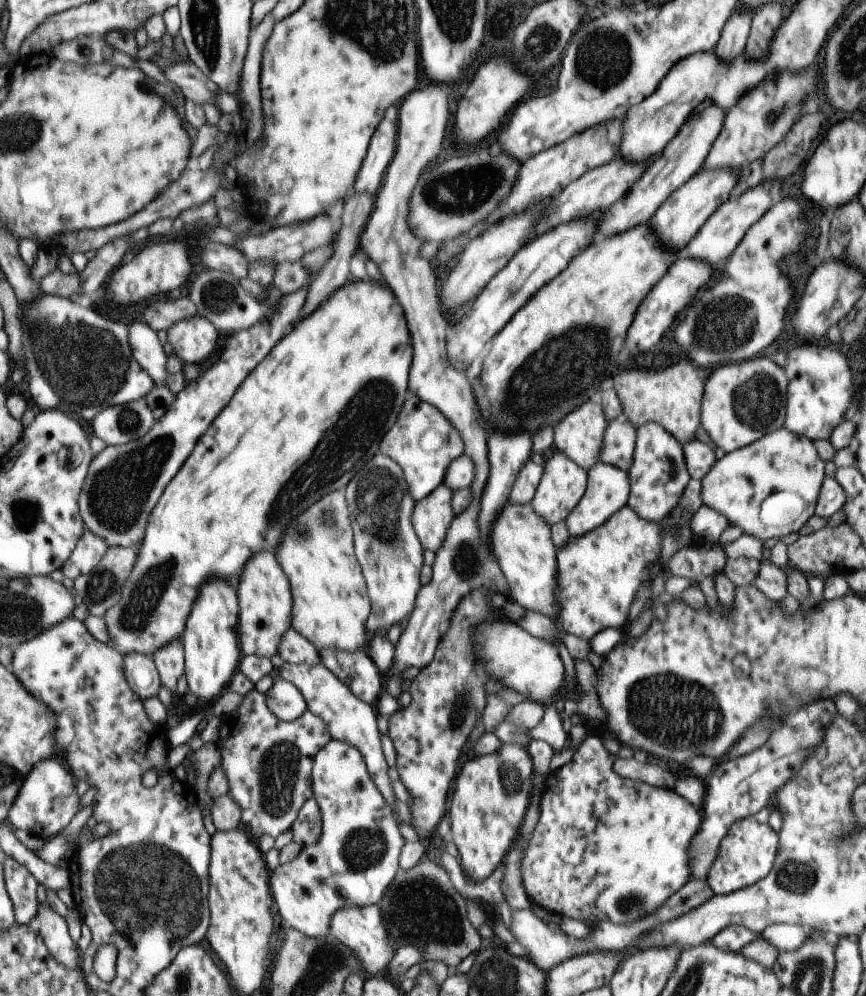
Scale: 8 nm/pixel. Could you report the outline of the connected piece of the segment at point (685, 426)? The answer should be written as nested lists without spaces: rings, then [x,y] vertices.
[[[679,360],[661,370],[636,370],[627,368],[613,376],[613,390],[621,406],[621,416],[635,430],[651,422],[671,434],[679,445],[690,441],[700,425],[700,403],[704,382],[697,376],[697,368],[690,361]]]

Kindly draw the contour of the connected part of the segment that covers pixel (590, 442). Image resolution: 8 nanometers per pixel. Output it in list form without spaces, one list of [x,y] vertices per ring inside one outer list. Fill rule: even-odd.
[[[586,401],[553,426],[553,446],[587,471],[599,461],[606,422],[602,407]]]

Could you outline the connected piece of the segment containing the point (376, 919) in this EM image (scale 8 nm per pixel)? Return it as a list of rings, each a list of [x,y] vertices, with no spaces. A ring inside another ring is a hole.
[[[378,904],[365,907],[349,906],[338,909],[328,921],[329,936],[341,942],[352,951],[362,968],[363,975],[373,976],[383,974],[386,976],[386,965],[390,962],[391,956],[397,946],[387,941],[385,928],[382,926],[380,918],[380,908]]]

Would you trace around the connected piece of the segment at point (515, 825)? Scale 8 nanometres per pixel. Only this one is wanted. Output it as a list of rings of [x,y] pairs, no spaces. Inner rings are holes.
[[[501,743],[500,748],[489,755],[471,756],[459,768],[449,806],[449,834],[459,853],[460,866],[471,882],[486,880],[515,844],[531,798],[533,772],[526,750],[510,743]]]

